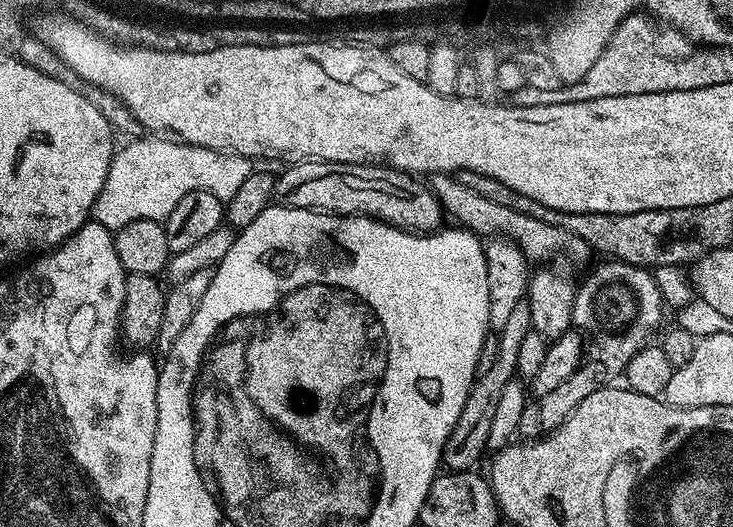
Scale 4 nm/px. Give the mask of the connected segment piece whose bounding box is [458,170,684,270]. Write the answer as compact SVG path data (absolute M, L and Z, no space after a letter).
M462 170L458 173L458 179L462 186L470 186L474 194L482 194L482 198L490 198L490 202L498 202L498 206L506 206L518 210L518 214L526 214L530 218L538 218L547 224L558 226L588 244L593 253L604 252L605 257L625 260L627 264L636 264L639 268L655 270L658 267L670 265L684 266L682 254L672 254L676 250L676 244L660 244L654 240L654 234L660 234L668 226L670 208L659 208L658 210L646 210L634 214L598 214L597 212L563 212L554 210L550 206L542 206L542 202L534 202L534 198L526 198L526 194L518 194L510 190L502 182L498 182L489 176L478 174L474 170Z

